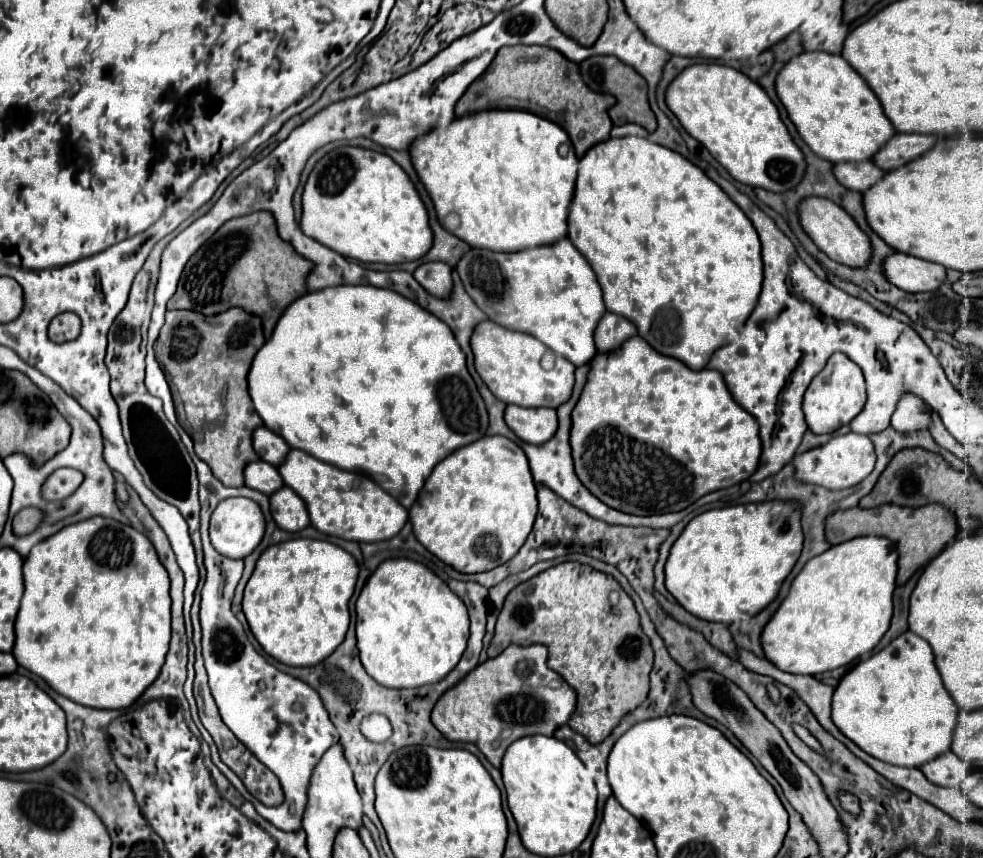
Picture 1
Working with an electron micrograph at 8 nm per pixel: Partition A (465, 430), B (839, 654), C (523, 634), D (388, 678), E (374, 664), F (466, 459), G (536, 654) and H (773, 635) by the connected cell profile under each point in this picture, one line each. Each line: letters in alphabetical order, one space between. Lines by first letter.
A
B H
C
D E
F
G

